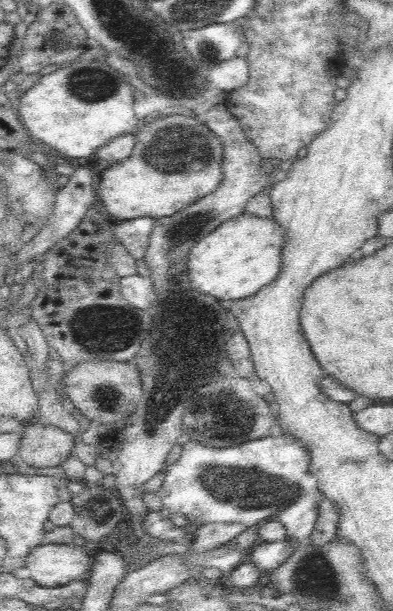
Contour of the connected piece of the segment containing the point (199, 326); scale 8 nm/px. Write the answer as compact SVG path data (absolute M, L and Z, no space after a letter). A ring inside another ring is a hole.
M223 103L215 104L215 107L206 112L205 124L223 144L223 178L217 189L209 195L170 217L155 219L149 245L142 259L151 271L150 278L155 286L159 305L163 303L165 307L157 305L149 308L153 313L153 333L143 341L134 358L142 381L142 396L137 407L115 428L117 439L113 439L113 443L107 441L98 445L99 455L112 463L115 489L124 502L127 522L136 516L145 520L149 515L150 510L143 502L143 485L157 472L164 470L163 463L167 455L183 433L181 417L191 399L198 394L197 387L203 387L215 377L234 374L233 362L229 360L225 348L223 325L227 319L227 309L217 307L219 301L215 297L205 299L201 292L193 293L187 275L187 255L201 237L211 233L224 221L239 217L253 196L268 190L275 183L266 161L259 155L254 143L247 139L243 124L229 108ZM185 291L191 291L193 297L189 297Z

